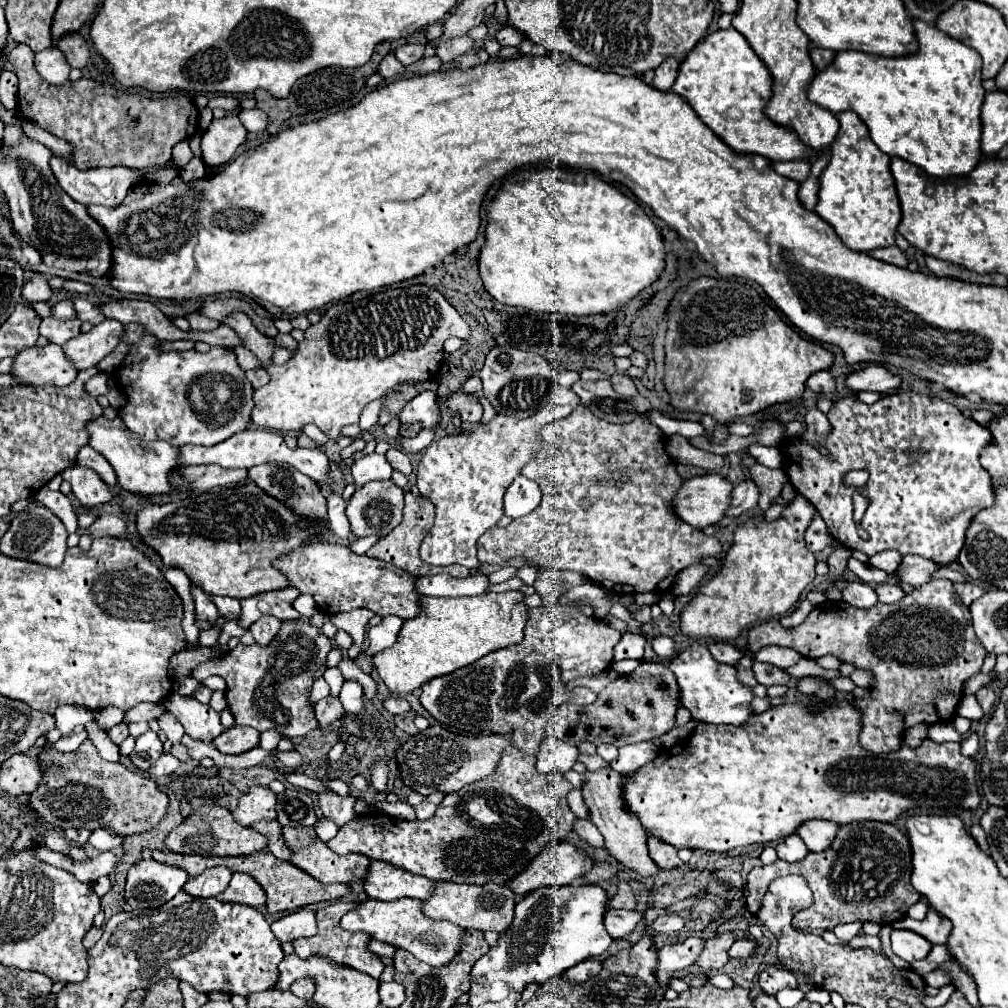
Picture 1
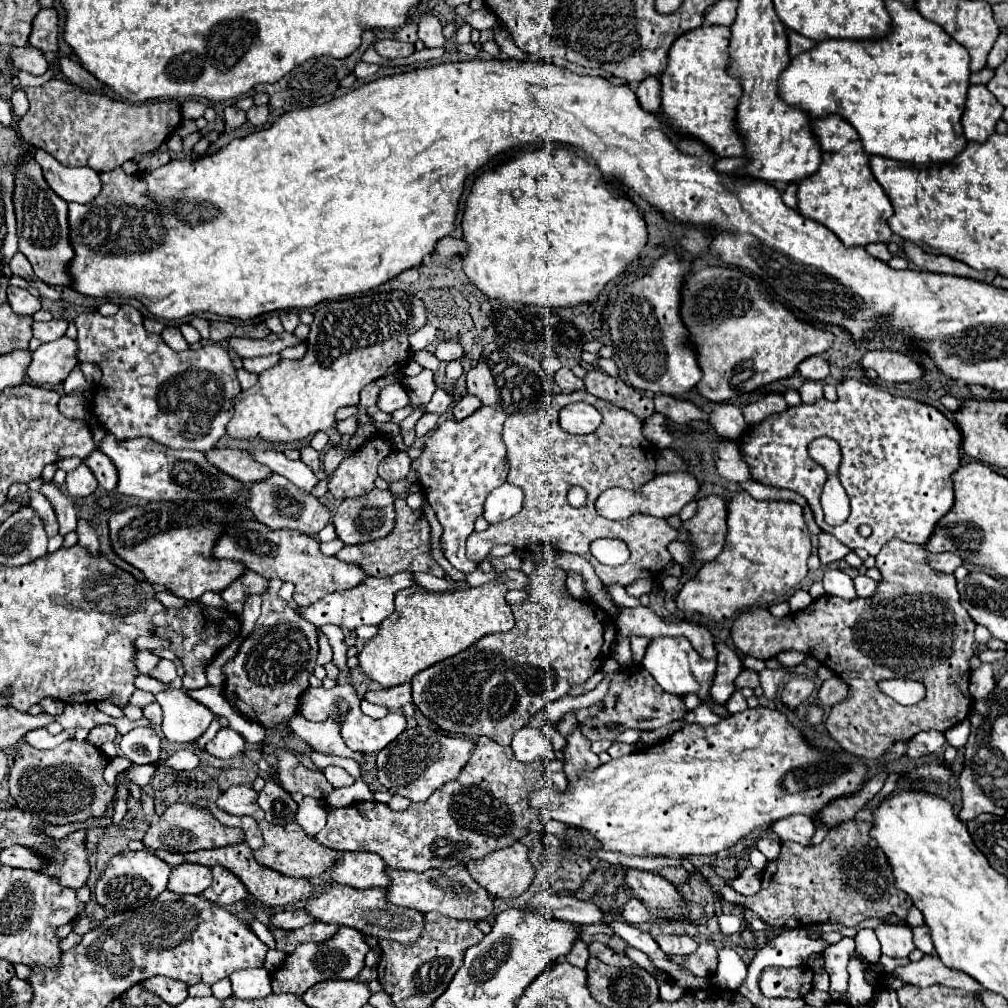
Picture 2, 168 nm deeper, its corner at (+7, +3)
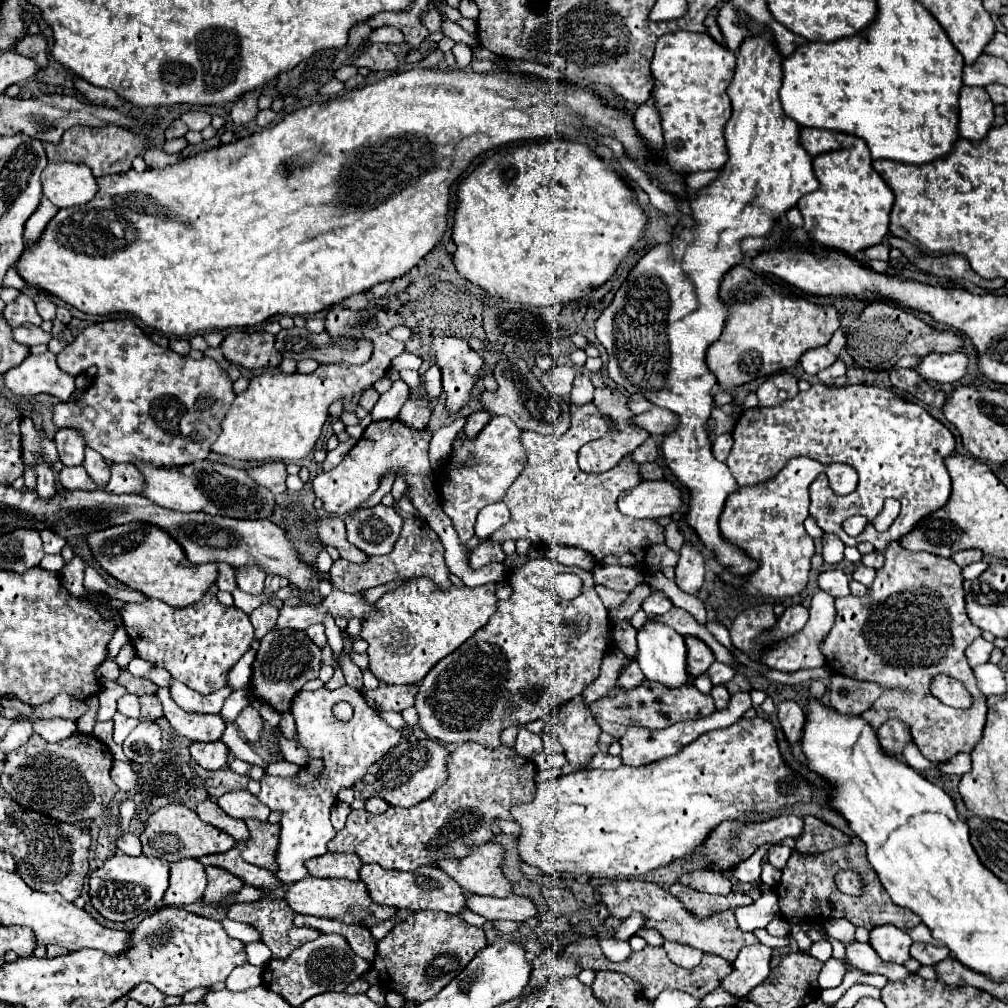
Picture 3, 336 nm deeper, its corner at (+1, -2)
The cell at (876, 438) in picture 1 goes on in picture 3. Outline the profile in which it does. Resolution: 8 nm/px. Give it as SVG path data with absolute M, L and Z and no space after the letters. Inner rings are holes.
M812 384L810 390L800 392L794 400L788 400L780 406L774 408L754 408L742 412L736 430L732 432L734 438L734 448L726 460L732 476L740 486L758 486L762 482L772 480L788 460L806 456L812 460L818 460L820 464L828 466L834 462L842 462L852 466L858 472L858 486L852 494L838 496L830 484L826 474L818 474L818 478L810 484L810 516L816 518L818 526L824 532L836 534L846 546L858 546L860 542L872 542L876 552L884 554L890 542L898 542L902 536L908 536L918 520L924 516L930 516L930 512L936 512L938 508L946 506L950 500L950 490L952 490L952 480L946 470L944 460L954 454L956 440L952 432L932 418L922 406L906 402L898 398L894 392L880 388L880 386L866 386L866 384L852 384L852 386L824 386L824 384ZM886 498L896 498L902 504L902 510L894 524L886 532L878 532L872 526L872 520L882 512L884 500ZM852 516L864 516L868 520L864 532L856 538L848 536L842 528L842 522L852 518Z

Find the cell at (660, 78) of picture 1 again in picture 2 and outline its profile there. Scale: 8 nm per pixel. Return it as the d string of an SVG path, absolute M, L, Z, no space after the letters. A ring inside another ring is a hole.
M656 77L652 79L644 79L644 83L640 83L634 89L640 107L644 107L644 111L648 113L658 113L660 111L660 81Z

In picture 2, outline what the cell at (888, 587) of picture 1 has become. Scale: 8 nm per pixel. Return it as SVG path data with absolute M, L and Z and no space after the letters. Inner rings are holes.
M858 575L854 577L854 587L856 587L856 593L858 597L870 597L874 591L876 591L876 581L872 581L870 577L866 575Z

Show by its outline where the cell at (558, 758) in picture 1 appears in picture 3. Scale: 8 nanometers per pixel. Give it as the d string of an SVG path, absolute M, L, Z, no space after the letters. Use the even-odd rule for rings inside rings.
M526 728L520 730L520 734L516 736L516 744L514 744L514 750L522 756L522 758L532 758L534 754L540 754L544 752L544 744L542 744L542 736L538 734L532 734L528 732Z

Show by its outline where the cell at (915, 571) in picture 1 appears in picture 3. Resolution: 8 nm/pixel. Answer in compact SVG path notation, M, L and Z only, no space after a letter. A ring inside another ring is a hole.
M964 550L964 552L954 554L952 560L954 560L960 568L964 568L964 566L968 566L968 564L972 564L972 562L982 560L982 552L980 552L980 550Z

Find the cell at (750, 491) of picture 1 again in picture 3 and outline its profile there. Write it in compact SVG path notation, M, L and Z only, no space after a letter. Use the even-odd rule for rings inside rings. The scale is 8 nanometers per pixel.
M684 544L680 550L680 560L676 564L676 584L686 594L696 594L704 582L706 558L692 544Z

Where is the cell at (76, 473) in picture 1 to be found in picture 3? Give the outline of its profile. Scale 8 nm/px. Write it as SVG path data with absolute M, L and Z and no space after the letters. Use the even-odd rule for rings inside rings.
M74 466L74 468L64 468L60 472L60 484L66 490L96 490L98 486L90 480L90 476L86 476L86 470L82 466Z

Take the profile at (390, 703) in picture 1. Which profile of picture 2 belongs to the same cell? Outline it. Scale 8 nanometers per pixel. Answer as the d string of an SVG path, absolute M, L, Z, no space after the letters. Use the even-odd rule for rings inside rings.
M410 683L396 685L396 687L392 687L392 689L366 691L366 693L364 693L364 699L370 701L370 703L376 703L376 705L384 705L384 707L388 707L390 711L392 711L392 709L400 709L402 705L406 705L406 703L412 701L412 697L410 697Z

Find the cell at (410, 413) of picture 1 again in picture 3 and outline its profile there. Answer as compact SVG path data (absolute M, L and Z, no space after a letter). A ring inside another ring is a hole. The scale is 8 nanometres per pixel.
M402 380L394 382L392 388L384 392L376 402L376 406L372 408L370 412L372 420L396 420L408 398L410 398L410 388Z

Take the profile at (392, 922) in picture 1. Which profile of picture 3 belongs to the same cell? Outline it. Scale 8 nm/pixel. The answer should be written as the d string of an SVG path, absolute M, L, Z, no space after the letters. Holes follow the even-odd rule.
M306 876L300 882L294 882L286 892L288 906L306 916L320 916L320 918L332 918L342 920L346 924L358 924L364 928L372 928L378 922L392 920L398 914L398 908L394 906L380 906L374 900L370 900L368 888L362 882L350 882L350 880L332 880L332 878L314 878Z

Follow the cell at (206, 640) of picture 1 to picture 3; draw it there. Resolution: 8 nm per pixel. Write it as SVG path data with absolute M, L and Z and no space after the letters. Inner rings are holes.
M128 642L128 644L124 644L122 646L122 650L118 652L118 656L116 656L116 662L118 662L118 666L120 668L126 668L128 666L128 662L132 660L132 658L136 658L138 654L136 654L136 648Z

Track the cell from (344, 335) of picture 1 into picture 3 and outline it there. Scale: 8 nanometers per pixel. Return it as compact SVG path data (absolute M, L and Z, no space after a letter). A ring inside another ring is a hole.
M334 306L326 318L326 332L330 336L354 336L354 340L370 340L374 344L372 358L362 366L334 366L334 364L322 364L312 374L284 374L284 372L264 372L250 380L250 386L246 392L238 394L234 404L230 406L224 422L222 422L222 434L212 444L212 452L232 456L238 460L258 460L258 462L270 462L270 460L302 460L306 458L314 444L318 442L322 434L322 426L328 420L328 408L332 402L350 402L356 394L370 388L376 380L384 378L384 374L390 370L392 360L404 352L404 344L394 340L388 332L394 326L404 324L404 316L384 310L384 308L372 308L372 310L350 310Z

